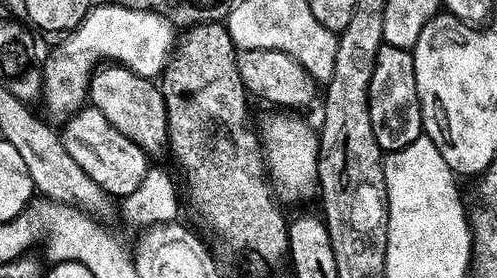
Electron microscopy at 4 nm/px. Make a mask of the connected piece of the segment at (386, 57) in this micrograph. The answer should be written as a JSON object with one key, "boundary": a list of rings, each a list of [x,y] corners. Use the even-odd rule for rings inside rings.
{"boundary":[[[387,45],[380,48],[374,77],[368,94],[370,121],[374,121],[374,137],[385,153],[401,151],[425,138],[424,113],[419,99],[418,76],[412,51],[403,51]]]}

